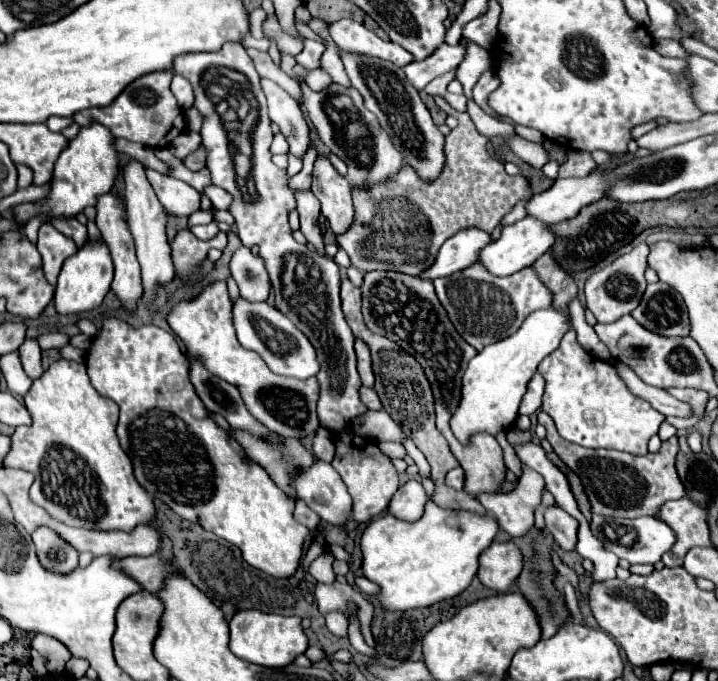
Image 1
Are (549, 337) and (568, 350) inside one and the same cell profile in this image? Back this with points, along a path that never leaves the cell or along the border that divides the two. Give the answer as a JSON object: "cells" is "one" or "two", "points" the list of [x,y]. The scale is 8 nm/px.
{"cells":"two","points":[[538,371],[542,360],[558,348],[562,336],[571,327]]}

